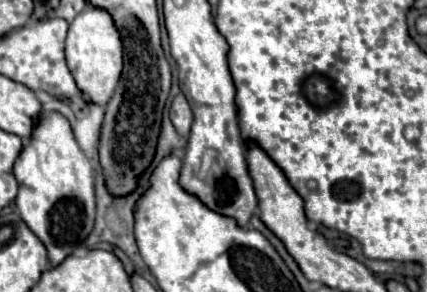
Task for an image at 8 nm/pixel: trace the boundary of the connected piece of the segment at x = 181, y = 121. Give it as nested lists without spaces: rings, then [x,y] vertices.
[[[179,93],[171,103],[171,123],[175,125],[179,135],[183,135],[183,137],[189,135],[189,129],[193,123],[193,111],[183,93]]]

